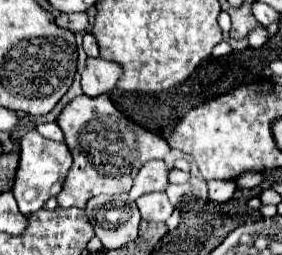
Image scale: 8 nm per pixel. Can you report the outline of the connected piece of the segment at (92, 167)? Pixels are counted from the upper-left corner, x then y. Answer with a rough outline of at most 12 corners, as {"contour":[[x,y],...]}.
{"contour":[[108,94],[74,98],[56,124],[74,158],[62,208],[130,192],[166,140]]}

